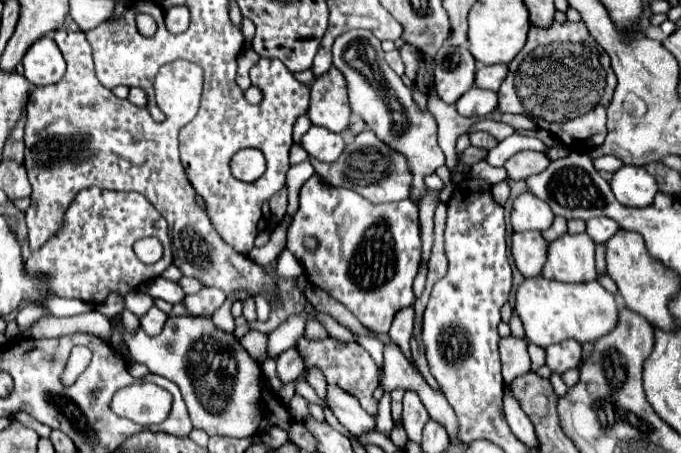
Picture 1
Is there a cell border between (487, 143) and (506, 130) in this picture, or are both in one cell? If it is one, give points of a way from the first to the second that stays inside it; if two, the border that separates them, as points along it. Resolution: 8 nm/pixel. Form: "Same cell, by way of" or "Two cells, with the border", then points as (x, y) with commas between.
Two cells, with the border (468, 134), (471, 134), (473, 132), (488, 132), (490, 135), (493, 135), (499, 142)

